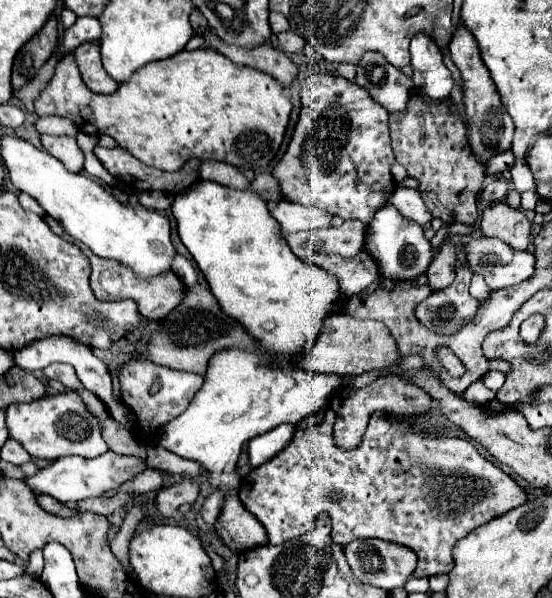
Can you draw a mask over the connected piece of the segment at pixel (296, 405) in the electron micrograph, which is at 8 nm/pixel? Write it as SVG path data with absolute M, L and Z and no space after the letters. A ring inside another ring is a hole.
M198 180L188 190L176 194L172 214L178 222L178 234L182 244L188 248L198 268L206 276L210 292L216 296L220 308L228 316L238 320L248 336L257 340L268 356L259 356L260 350L248 352L236 346L216 352L216 356L212 356L212 360L208 362L204 384L194 396L188 410L174 418L162 430L160 438L154 440L154 444L168 448L182 458L196 460L204 466L210 486L224 492L224 512L220 512L214 530L224 546L228 546L232 552L246 552L248 548L264 546L268 538L264 526L240 504L236 494L236 488L240 484L240 476L236 470L240 450L250 438L264 434L284 422L296 424L298 420L328 406L332 392L338 390L342 384L342 376L304 370L302 366L298 366L298 362L292 360L300 360L304 356L302 352L308 350L308 344L312 344L312 340L316 340L316 336L320 334L324 318L336 314L342 302L346 302L346 296L342 300L340 282L336 276L292 254L286 240L282 238L280 226L268 212L266 202L250 190L234 190L216 182Z

